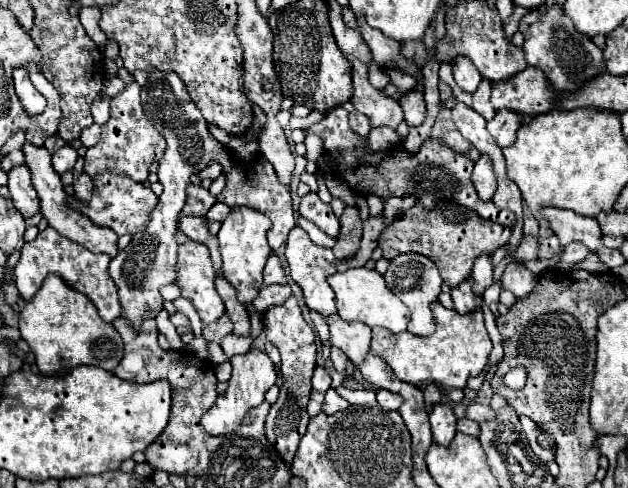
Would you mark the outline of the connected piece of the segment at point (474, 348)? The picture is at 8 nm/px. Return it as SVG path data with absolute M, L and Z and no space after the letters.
M435 302L431 312L437 324L437 330L431 336L415 336L411 332L393 334L381 326L375 326L371 352L383 358L397 378L413 386L435 382L445 390L465 388L467 378L477 376L485 368L487 356L491 352L491 338L483 324L483 312L475 310L475 314L461 316L457 310L447 310L441 302Z

